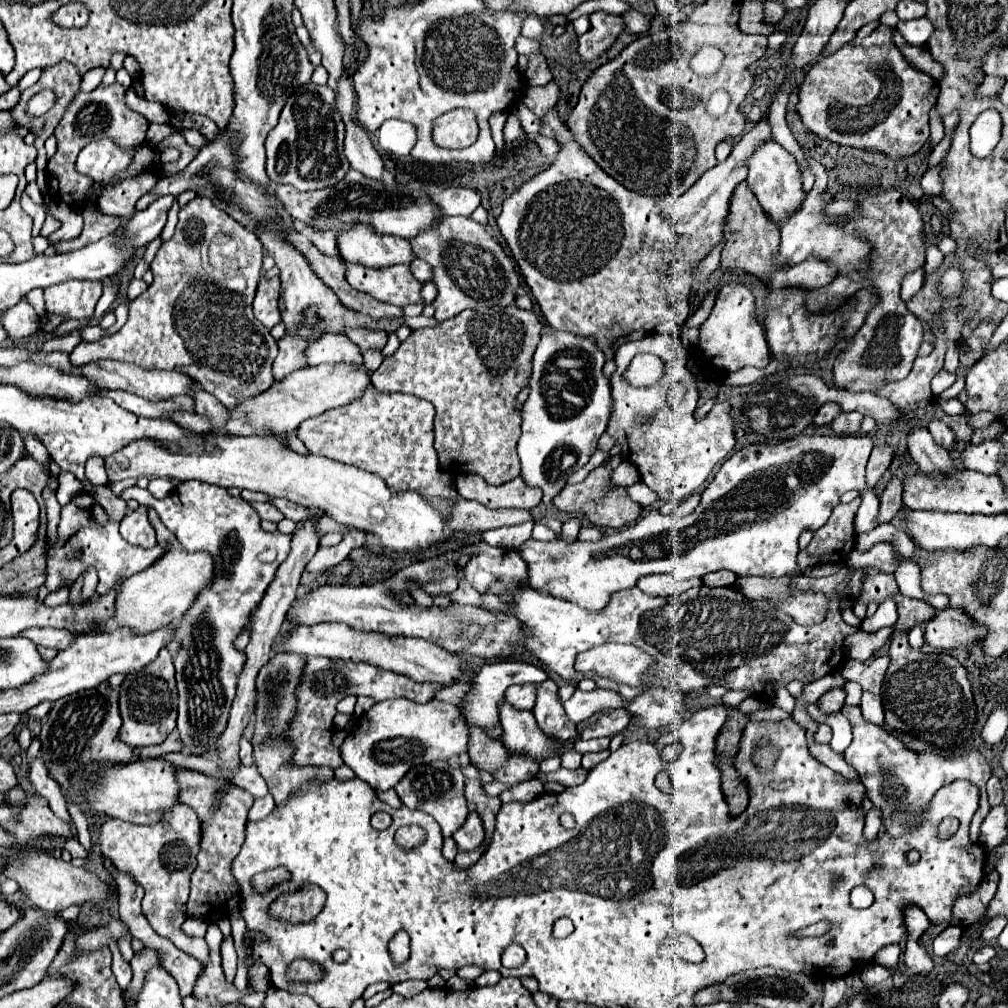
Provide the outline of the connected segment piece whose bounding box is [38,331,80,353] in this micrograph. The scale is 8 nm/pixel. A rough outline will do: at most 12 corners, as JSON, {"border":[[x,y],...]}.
{"border":[[80,331],[68,337],[44,341],[38,351],[70,353],[80,343]]}

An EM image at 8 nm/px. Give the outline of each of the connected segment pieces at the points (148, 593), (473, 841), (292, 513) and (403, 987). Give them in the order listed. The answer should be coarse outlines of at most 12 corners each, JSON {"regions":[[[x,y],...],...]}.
{"regions":[[[151,507],[168,555],[124,581],[114,627],[136,633],[180,621],[216,571],[186,553]],[[476,811],[454,833],[458,851],[474,851],[484,839]],[[270,497],[270,505],[284,517],[298,523],[300,519],[324,516],[318,509],[306,509],[286,499]],[[404,981],[390,989],[402,997],[414,997],[424,991],[426,981]]]}

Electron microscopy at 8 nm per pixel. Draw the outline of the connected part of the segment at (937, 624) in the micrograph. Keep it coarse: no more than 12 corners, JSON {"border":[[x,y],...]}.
{"border":[[960,609],[938,611],[924,625],[936,651],[966,647],[984,629]]}

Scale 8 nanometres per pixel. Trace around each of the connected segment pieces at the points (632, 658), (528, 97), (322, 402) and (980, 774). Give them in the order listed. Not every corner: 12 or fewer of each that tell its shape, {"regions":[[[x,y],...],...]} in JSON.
{"regions":[[[636,645],[576,655],[576,669],[638,687],[656,661]],[[552,81],[526,87],[522,103],[534,115],[548,115],[560,101],[560,87]],[[320,363],[230,409],[230,435],[294,433],[370,385],[366,365]],[[844,705],[844,759],[898,835],[942,785],[980,785],[972,841],[990,811],[990,765],[962,745],[914,753]]]}

